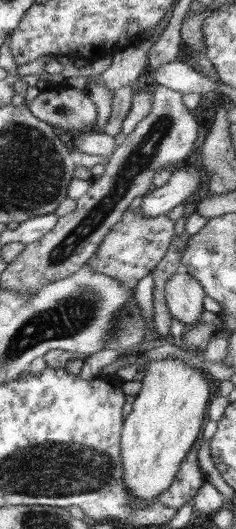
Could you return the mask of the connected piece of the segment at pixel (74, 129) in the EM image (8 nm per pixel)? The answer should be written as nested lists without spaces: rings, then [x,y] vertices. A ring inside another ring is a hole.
[[[69,83],[42,90],[28,104],[32,115],[59,130],[66,139],[94,129],[98,110],[87,89],[78,90]]]

